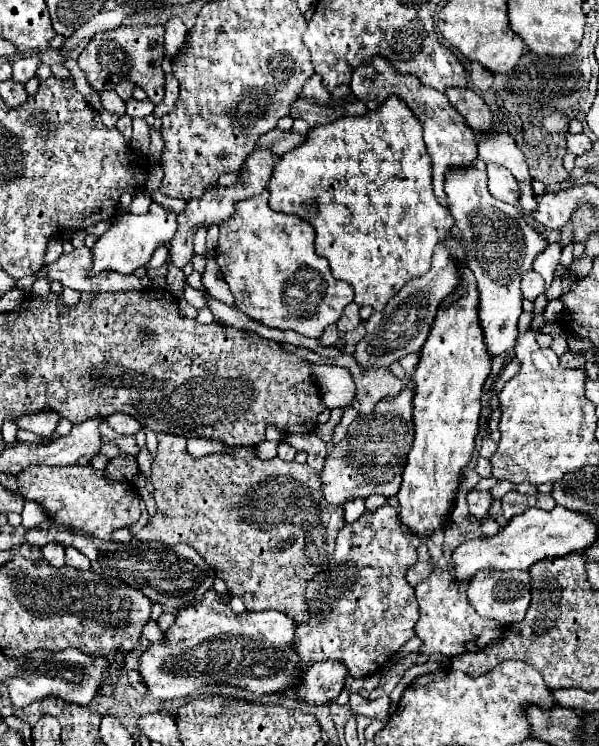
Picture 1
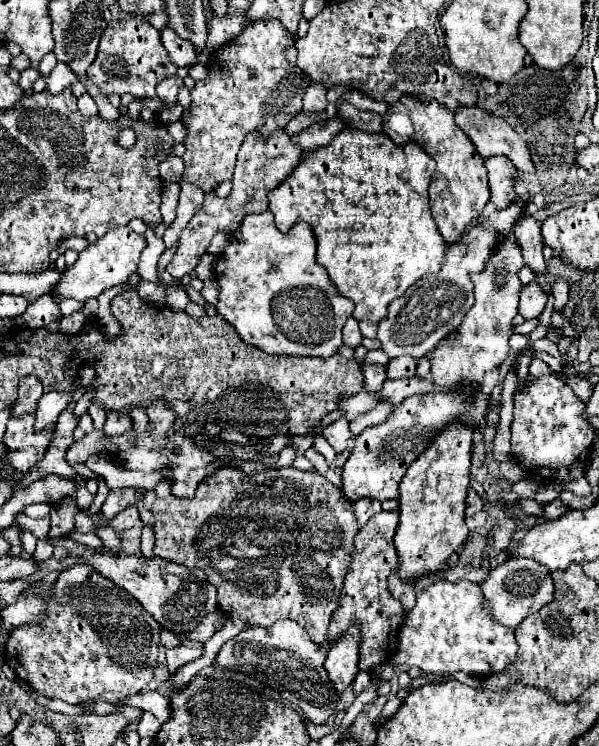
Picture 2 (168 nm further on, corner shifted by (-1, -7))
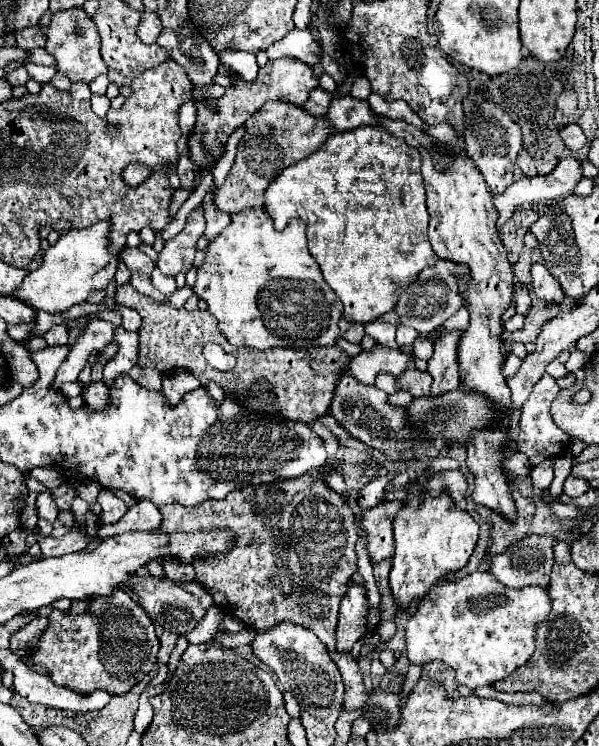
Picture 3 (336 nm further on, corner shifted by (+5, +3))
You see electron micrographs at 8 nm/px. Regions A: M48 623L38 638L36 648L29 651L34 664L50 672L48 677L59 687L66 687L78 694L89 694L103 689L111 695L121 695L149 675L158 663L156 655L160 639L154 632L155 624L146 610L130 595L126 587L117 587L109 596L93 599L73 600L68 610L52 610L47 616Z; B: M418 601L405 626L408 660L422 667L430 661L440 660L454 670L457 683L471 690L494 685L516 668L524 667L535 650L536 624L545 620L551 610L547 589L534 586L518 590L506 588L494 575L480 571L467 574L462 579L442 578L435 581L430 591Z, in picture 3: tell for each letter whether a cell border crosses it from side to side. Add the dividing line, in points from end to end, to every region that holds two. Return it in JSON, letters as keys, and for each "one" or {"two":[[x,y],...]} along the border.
{"A":"one","B":"one"}

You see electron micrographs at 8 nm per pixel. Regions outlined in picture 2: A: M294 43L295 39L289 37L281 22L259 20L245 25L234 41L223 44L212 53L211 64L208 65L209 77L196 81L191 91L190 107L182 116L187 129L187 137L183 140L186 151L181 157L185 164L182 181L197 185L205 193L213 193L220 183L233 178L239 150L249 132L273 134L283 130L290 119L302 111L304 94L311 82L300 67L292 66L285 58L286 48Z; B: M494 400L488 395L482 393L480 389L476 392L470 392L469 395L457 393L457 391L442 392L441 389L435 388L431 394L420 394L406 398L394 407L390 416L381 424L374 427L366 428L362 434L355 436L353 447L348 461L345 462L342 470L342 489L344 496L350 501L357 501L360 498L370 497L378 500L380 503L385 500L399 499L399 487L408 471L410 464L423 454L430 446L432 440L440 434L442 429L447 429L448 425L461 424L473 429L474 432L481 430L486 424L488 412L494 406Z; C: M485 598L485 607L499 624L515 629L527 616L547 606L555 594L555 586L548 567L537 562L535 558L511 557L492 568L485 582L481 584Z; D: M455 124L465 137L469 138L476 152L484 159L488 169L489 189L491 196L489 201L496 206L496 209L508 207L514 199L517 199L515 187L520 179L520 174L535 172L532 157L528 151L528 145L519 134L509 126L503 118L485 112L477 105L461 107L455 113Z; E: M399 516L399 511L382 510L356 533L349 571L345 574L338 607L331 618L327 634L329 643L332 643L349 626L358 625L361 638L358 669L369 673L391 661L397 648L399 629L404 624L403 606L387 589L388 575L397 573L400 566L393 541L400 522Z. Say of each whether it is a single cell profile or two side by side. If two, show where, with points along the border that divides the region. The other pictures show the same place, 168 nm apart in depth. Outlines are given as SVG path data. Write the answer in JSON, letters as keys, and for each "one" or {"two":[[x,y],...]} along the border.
{"A":"one","B":"one","C":"one","D":{"two":[[484,159],[489,155],[502,154],[513,164],[519,174]]},"E":"one"}

